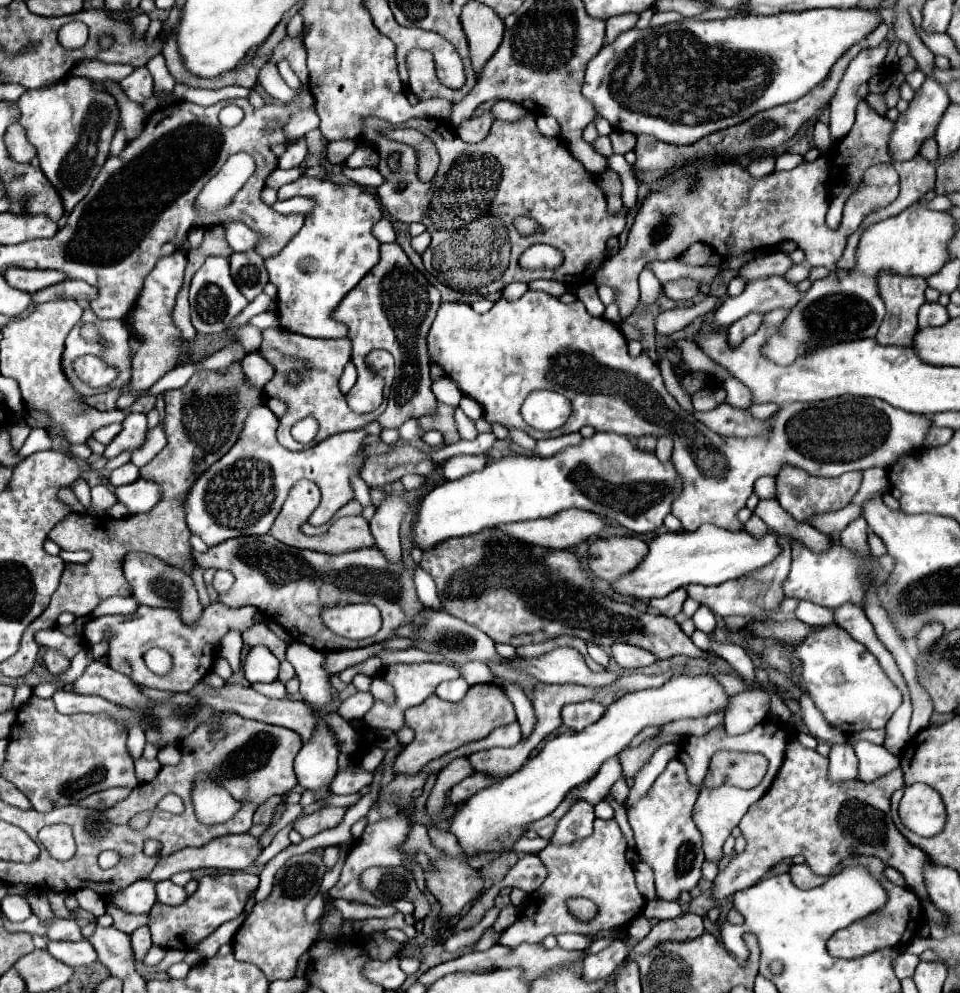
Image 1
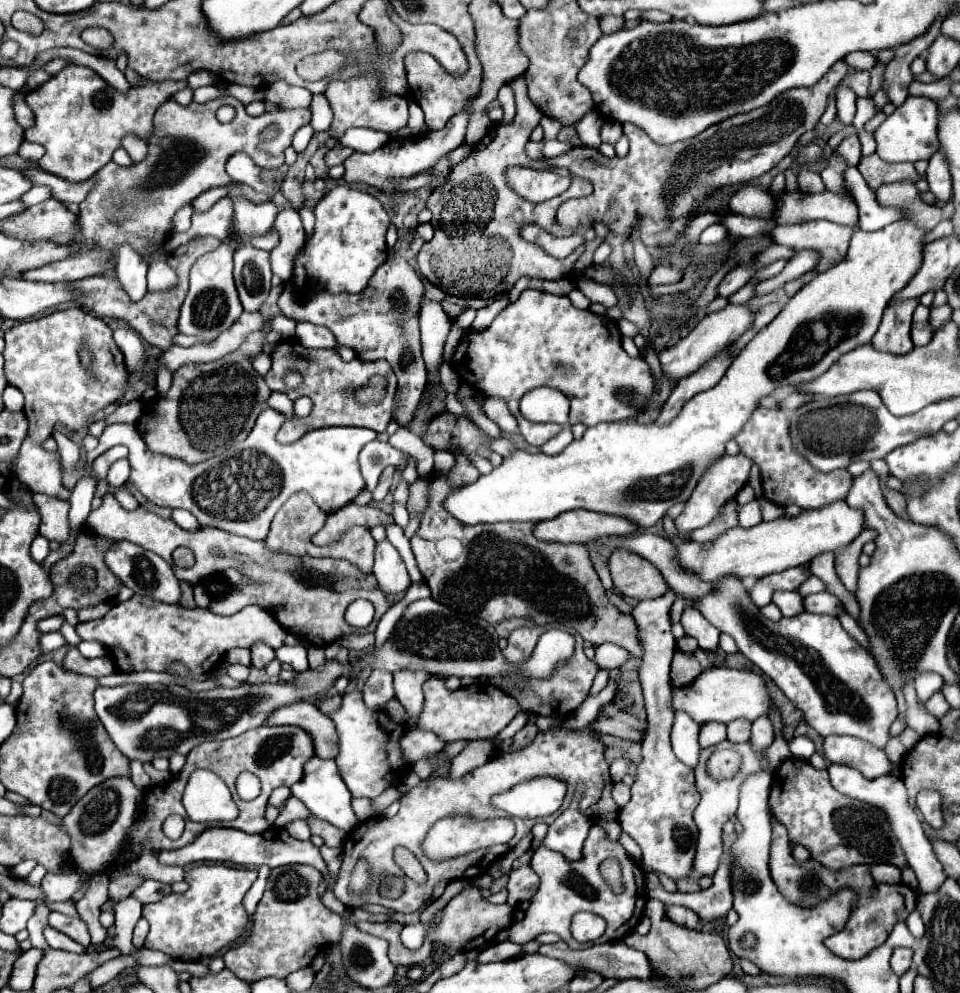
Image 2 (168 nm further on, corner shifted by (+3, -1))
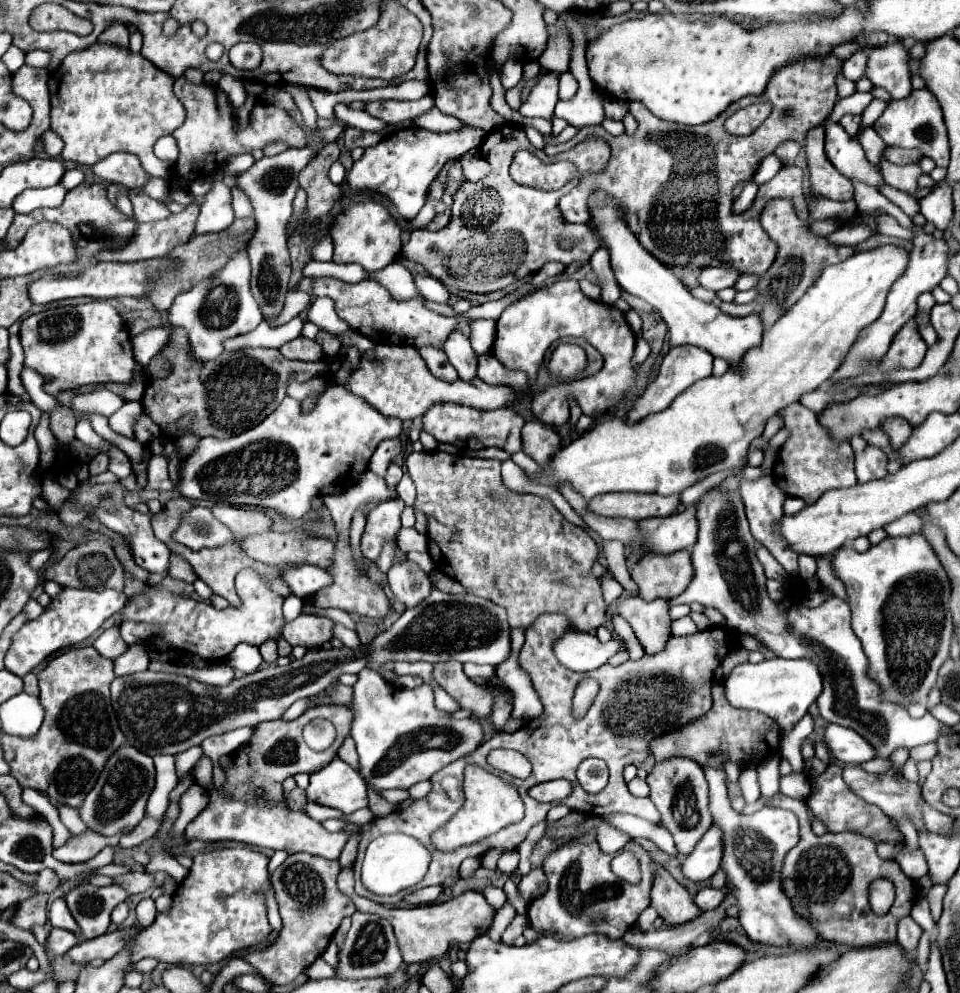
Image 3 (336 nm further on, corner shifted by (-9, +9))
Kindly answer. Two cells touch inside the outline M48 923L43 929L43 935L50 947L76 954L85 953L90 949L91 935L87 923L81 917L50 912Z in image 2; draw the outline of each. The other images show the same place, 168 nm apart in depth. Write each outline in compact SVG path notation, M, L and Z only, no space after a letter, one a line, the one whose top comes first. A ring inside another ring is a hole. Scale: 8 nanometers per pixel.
M50 912L48 923L63 935L71 937L76 943L90 949L91 935L87 923L81 917L69 917L64 913Z
M48 924L43 929L43 935L46 938L46 944L53 947L55 950L69 951L71 953L81 954L87 951L83 945L76 943L71 937L63 935L61 931L53 929L53 927Z

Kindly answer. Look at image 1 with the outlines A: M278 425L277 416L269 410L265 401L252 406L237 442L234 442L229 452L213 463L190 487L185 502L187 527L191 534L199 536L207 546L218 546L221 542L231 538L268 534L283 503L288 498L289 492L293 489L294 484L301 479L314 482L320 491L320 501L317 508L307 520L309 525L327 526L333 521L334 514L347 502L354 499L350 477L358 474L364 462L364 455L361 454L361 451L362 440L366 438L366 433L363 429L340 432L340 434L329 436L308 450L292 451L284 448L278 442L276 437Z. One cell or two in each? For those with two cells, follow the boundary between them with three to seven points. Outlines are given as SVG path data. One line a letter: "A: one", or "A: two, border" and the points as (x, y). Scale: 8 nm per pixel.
A: one

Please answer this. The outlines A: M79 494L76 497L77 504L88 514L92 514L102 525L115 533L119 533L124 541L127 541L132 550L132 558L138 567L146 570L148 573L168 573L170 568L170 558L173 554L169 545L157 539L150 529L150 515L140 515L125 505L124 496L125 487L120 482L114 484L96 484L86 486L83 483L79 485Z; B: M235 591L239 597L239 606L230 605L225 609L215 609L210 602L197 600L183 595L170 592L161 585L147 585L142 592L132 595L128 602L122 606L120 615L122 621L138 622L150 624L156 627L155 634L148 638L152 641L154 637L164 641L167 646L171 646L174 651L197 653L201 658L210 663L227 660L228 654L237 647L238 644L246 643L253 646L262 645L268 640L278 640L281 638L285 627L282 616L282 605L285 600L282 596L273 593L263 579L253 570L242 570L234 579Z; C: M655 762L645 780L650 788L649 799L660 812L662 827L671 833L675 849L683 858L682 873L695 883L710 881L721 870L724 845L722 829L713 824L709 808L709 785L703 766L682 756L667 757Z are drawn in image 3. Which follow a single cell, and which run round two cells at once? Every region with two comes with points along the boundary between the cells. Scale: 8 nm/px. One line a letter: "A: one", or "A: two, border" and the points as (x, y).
A: one
B: one
C: two, border (712, 823), (693, 849), (683, 858)

